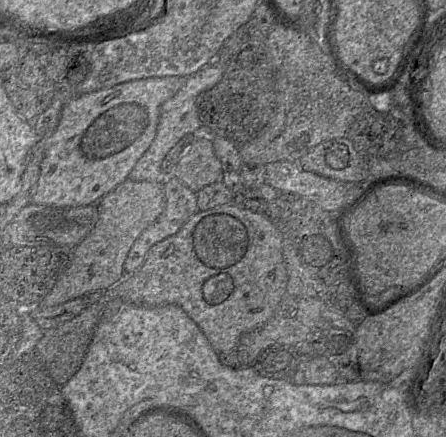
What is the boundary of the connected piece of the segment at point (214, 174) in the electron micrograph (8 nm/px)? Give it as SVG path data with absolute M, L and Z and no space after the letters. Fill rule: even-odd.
M203 137L198 138L180 159L172 176L181 180L192 191L199 192L204 187L221 181L223 173L224 169L215 154L212 138Z

